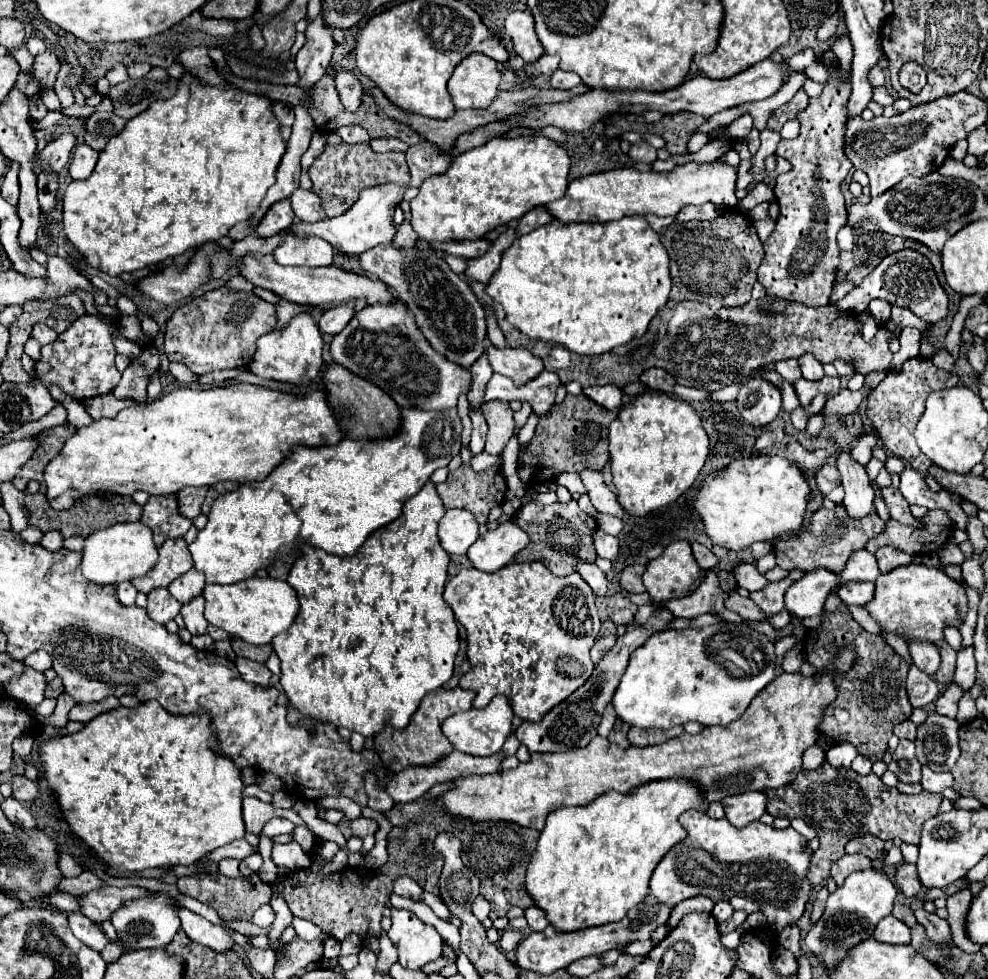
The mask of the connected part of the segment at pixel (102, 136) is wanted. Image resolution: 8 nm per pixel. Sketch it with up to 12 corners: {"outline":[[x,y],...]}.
{"outline":[[93,113],[87,119],[85,143],[103,151],[121,133],[125,119],[115,113]]}

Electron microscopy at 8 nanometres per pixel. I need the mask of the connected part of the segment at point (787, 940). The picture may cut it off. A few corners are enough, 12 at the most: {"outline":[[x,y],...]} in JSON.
{"outline":[[785,927],[779,945],[799,959],[803,955],[799,943],[799,927]]}

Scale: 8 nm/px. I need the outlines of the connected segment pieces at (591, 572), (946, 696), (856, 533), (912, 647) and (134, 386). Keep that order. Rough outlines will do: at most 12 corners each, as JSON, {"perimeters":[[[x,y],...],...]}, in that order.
{"perimeters":[[[581,563],[585,577],[595,595],[607,595],[609,581],[595,563]],[[955,683],[937,699],[937,713],[957,717],[963,689]],[[821,507],[799,535],[777,539],[787,571],[845,569],[849,555],[883,531],[871,511],[849,519]],[[909,643],[915,665],[927,675],[941,667],[939,647]],[[145,345],[113,389],[117,399],[147,401],[147,385],[159,375],[155,345]]]}

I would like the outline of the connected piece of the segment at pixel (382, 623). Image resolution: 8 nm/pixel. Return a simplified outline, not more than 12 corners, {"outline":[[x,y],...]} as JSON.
{"outline":[[427,481],[353,557],[303,545],[287,719],[375,737],[445,685]]}

